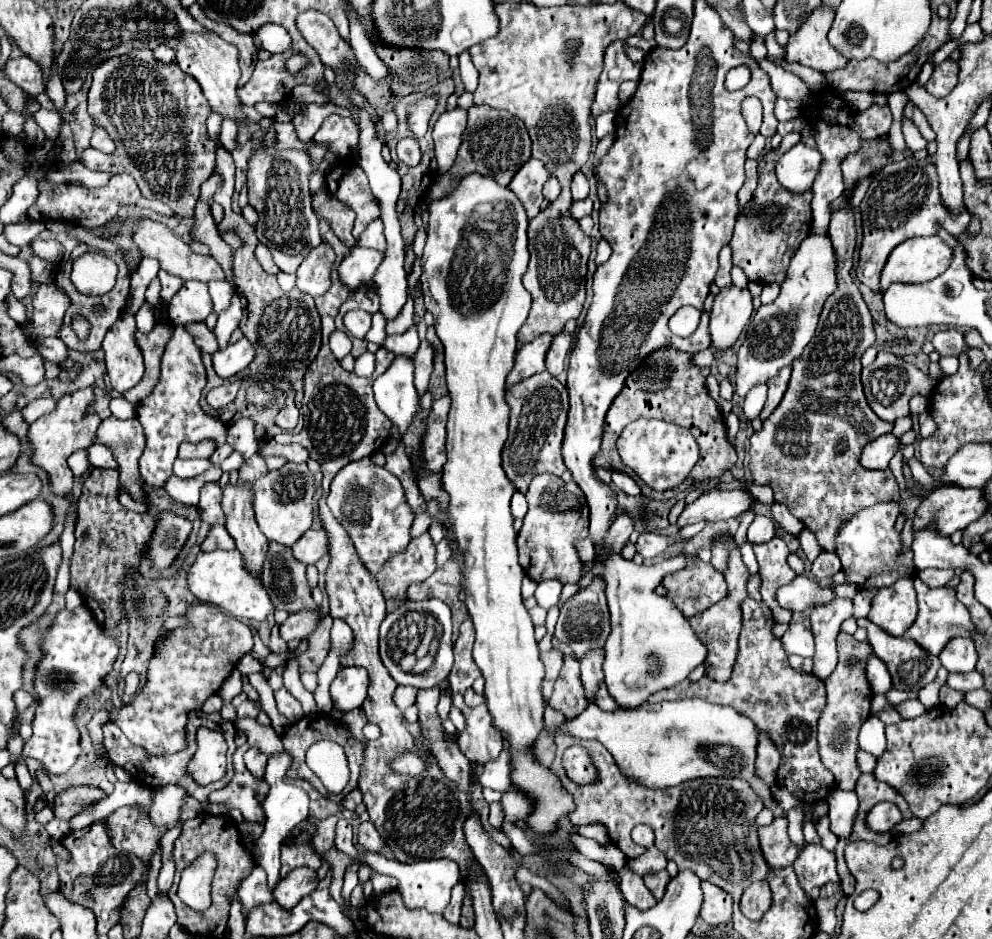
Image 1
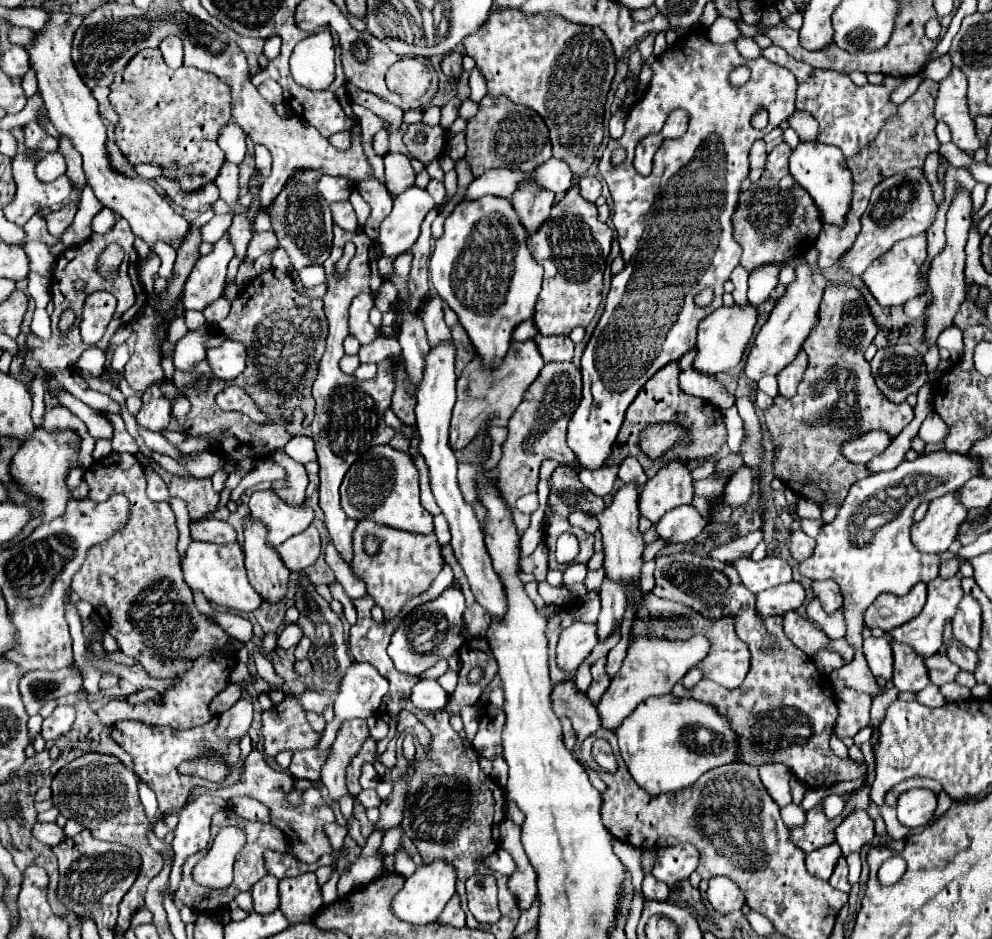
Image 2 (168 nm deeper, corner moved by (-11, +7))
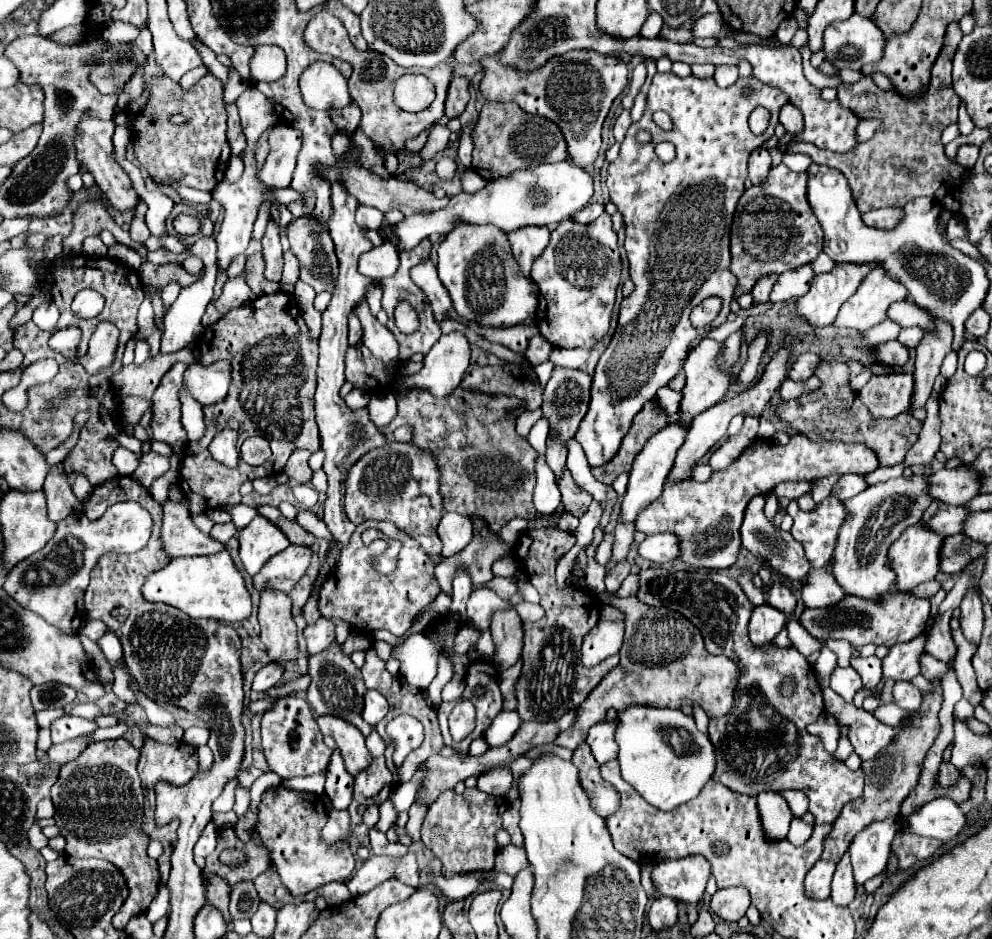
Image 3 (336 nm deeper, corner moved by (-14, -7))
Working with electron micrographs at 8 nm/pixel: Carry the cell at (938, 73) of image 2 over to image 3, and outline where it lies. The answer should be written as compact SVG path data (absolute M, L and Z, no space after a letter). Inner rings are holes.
M960 100L957 125L962 135L969 135L975 127L973 121L967 113L966 104L962 100Z

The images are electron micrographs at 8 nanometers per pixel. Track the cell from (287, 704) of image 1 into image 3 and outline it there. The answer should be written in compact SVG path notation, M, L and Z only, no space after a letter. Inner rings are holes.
M324 715L318 717L318 727L326 737L332 737L341 751L342 759L346 763L346 769L356 775L358 771L362 771L364 767L370 765L372 757L364 745L364 735L360 733L358 727L354 727L352 723L346 723L340 717L332 717L332 715Z

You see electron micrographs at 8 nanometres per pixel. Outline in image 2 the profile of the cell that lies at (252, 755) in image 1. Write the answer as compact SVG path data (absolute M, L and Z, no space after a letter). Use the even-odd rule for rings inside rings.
M291 697L281 705L263 711L263 753L275 757L281 751L299 751L313 747L319 733L311 729L305 719L305 711Z

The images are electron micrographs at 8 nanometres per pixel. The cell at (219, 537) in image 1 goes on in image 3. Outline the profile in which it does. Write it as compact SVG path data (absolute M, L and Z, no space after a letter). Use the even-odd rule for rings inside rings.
M172 487L164 503L164 523L162 523L162 547L170 559L190 557L190 555L212 555L224 549L222 543L208 539L194 523L186 507L182 505L180 487Z

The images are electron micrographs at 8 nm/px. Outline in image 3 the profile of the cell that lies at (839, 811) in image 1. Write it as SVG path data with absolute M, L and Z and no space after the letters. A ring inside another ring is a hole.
M886 819L872 823L856 835L856 839L850 845L856 885L864 885L868 879L880 875L886 869L890 861L890 843L898 829L898 821Z

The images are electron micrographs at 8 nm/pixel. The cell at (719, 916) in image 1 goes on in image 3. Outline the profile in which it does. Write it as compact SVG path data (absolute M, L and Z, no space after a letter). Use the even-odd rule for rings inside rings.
M728 887L718 889L712 895L712 913L718 915L724 921L738 921L746 915L746 909L750 907L750 895L744 887Z

